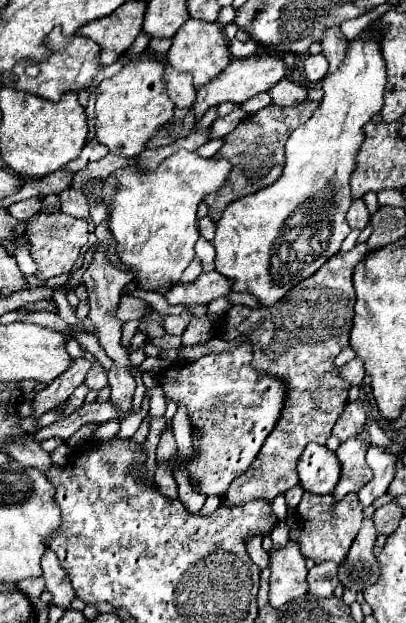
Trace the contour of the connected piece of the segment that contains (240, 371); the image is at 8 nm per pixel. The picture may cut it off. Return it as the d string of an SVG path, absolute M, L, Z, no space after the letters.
M252 343L232 351L210 353L194 363L174 363L160 375L168 399L186 405L194 429L202 433L200 453L188 461L190 479L198 479L198 493L224 497L228 485L256 459L264 439L280 419L286 401L286 385L272 375L260 375L252 367Z

